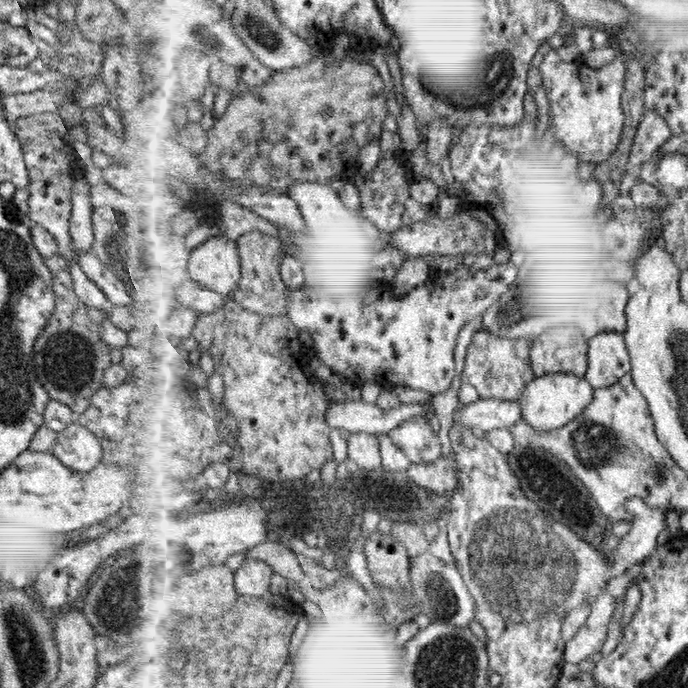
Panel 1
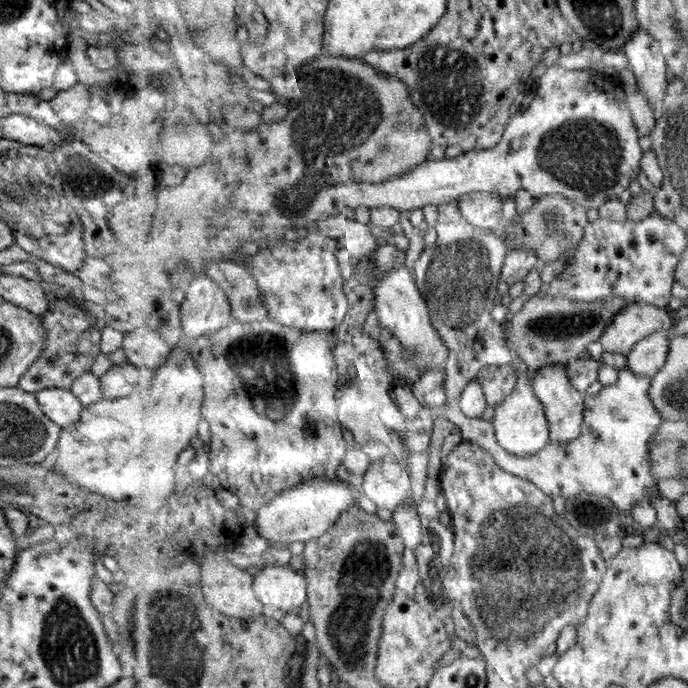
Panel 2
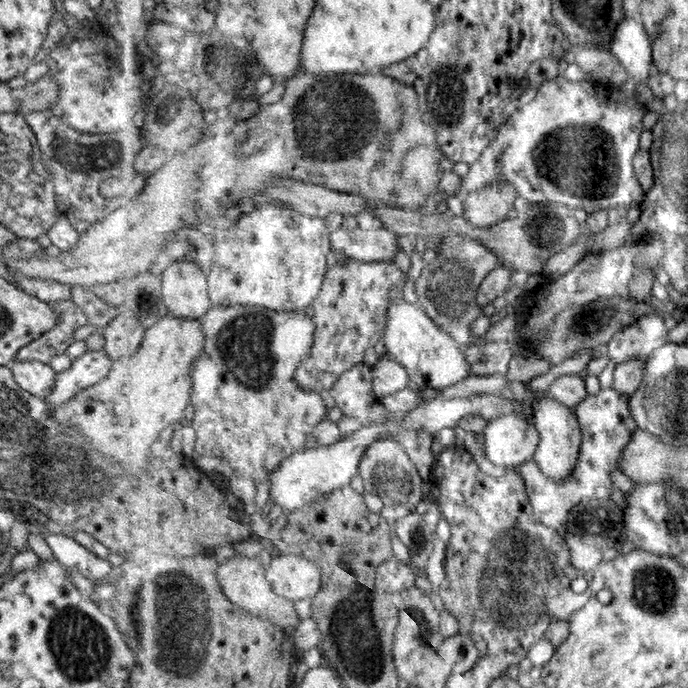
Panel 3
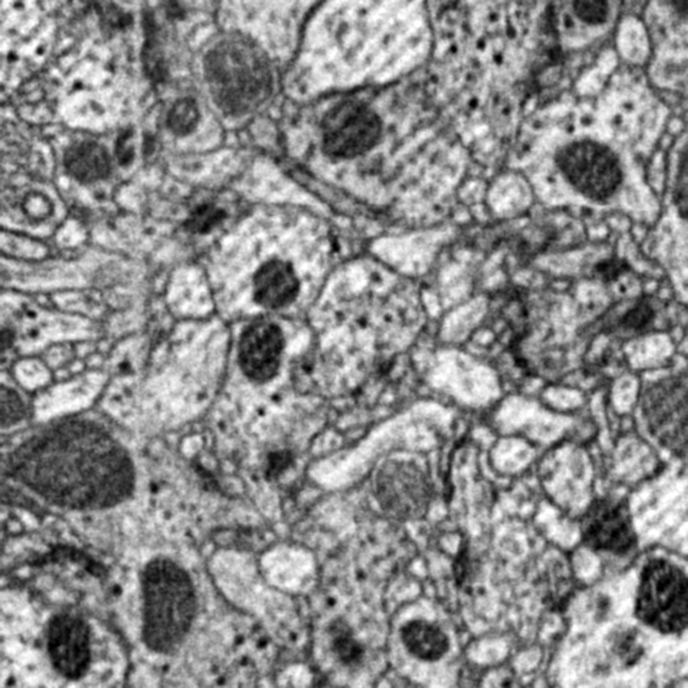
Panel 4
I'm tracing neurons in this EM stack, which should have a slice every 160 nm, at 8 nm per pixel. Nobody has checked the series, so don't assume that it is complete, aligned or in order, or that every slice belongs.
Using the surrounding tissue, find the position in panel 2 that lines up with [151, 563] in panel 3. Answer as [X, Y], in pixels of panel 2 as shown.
[146, 571]

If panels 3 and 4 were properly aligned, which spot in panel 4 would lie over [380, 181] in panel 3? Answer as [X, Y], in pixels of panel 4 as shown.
[390, 188]

